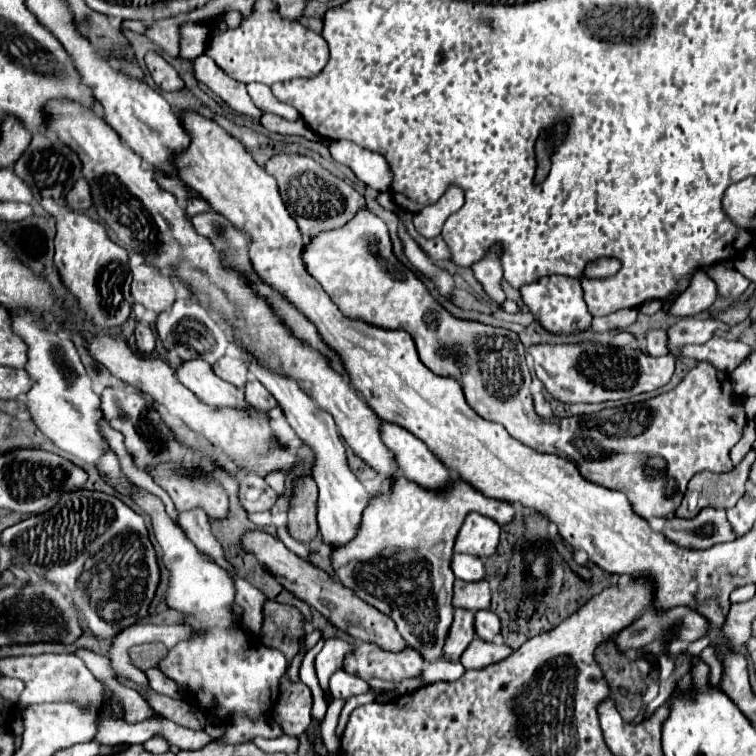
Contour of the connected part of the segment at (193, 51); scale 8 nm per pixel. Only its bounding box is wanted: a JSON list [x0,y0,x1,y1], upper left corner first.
[180,24,210,60]

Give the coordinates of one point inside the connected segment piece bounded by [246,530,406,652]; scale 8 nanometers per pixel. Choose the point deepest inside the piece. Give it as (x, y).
(339, 604)

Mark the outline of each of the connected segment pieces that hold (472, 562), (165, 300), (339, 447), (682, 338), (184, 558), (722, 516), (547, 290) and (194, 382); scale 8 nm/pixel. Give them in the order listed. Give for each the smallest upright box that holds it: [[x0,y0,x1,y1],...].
[[450,552,484,582],[132,264,176,314],[240,348,372,550],[668,318,720,356],[134,488,288,720],[664,508,738,550],[520,276,592,336],[176,360,246,406]]

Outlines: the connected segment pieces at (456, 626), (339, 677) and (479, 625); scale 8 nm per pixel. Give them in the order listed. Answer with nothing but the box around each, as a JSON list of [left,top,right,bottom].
[[446,608,474,658],[330,670,370,698],[476,610,500,642]]

